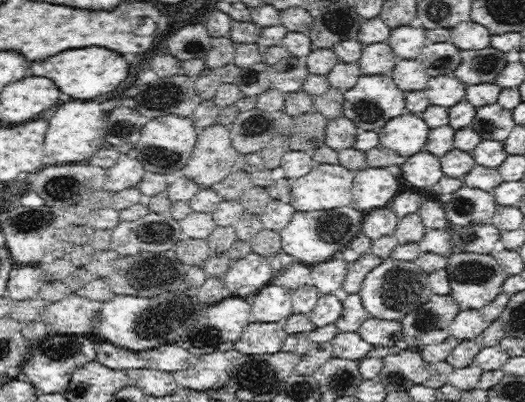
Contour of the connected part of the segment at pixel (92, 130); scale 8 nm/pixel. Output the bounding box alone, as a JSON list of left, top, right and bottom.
[44,102,107,164]

